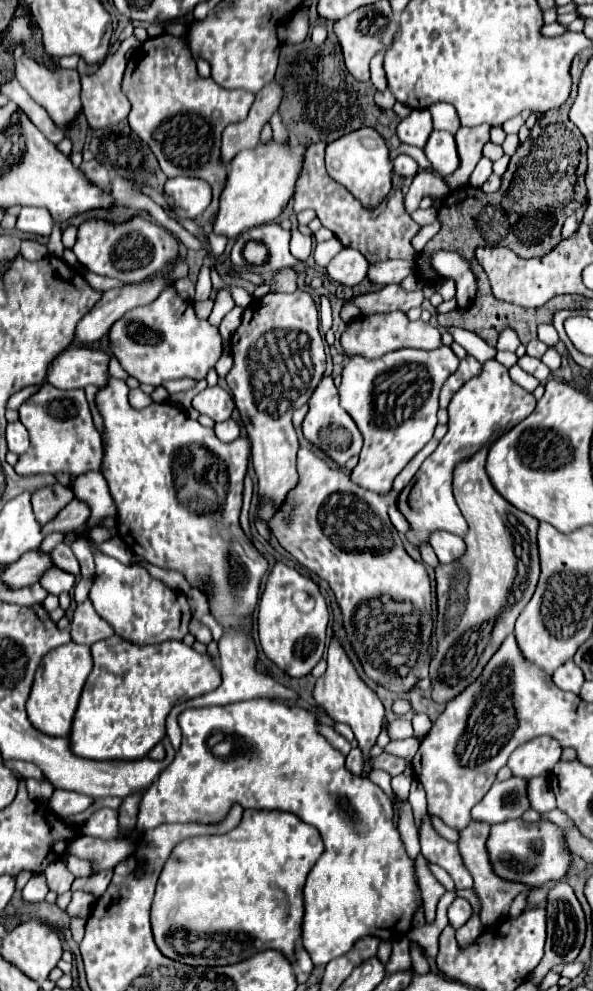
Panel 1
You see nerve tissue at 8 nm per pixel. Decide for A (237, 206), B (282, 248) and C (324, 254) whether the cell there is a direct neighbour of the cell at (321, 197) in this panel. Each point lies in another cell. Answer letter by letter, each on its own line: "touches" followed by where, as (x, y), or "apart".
A: touches (300, 174)
B: apart
C: touches (339, 240)

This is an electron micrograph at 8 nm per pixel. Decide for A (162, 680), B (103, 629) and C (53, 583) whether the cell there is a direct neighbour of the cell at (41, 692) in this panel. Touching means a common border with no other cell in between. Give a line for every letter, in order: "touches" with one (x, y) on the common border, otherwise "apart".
A: touches (82, 690)
B: touches (80, 643)
C: apart

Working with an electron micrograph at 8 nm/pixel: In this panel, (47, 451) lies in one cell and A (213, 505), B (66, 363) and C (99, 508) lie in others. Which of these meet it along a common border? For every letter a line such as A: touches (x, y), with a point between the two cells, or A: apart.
A: touches (103, 451)
B: touches (60, 388)
C: touches (87, 471)

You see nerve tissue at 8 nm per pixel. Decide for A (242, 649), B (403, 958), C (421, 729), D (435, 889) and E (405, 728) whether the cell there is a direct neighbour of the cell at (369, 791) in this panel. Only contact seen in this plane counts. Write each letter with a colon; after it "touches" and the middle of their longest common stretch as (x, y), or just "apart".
A: touches (220, 704)
B: touches (400, 937)
C: apart
D: touches (418, 885)
E: apart

